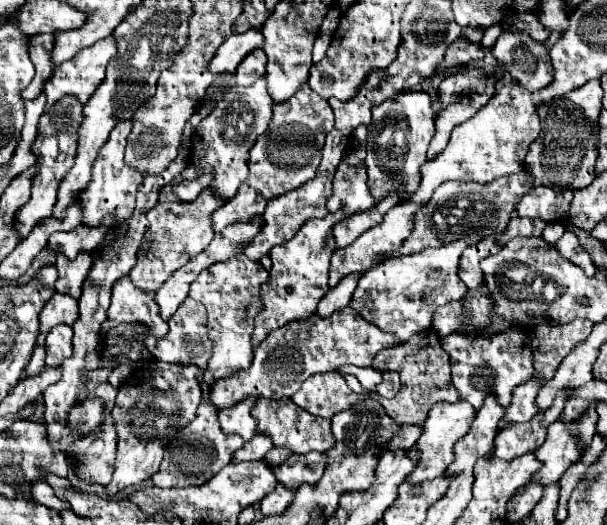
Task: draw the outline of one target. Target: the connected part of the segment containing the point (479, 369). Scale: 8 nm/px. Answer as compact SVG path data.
M509 328L507 332L493 334L491 338L479 336L475 340L463 338L459 334L451 334L441 340L441 348L449 354L451 360L451 380L457 388L459 396L471 402L477 410L485 398L485 394L493 392L499 398L499 404L509 406L511 390L533 376L533 358L531 358L531 340L525 330Z

